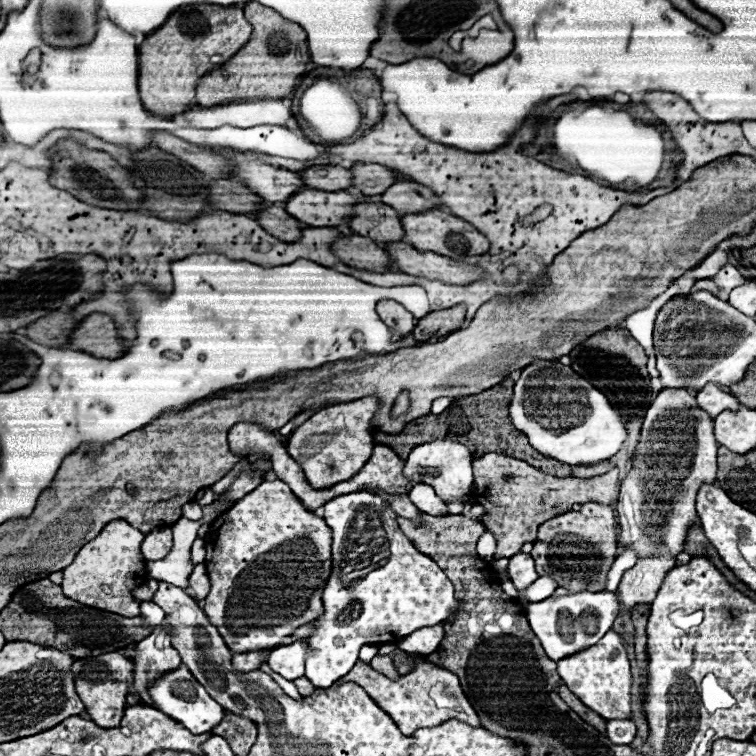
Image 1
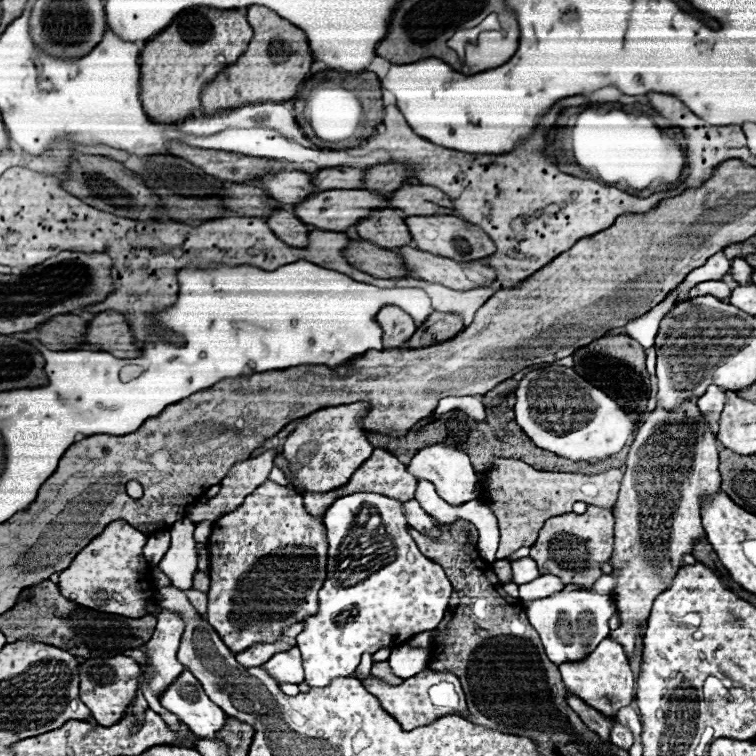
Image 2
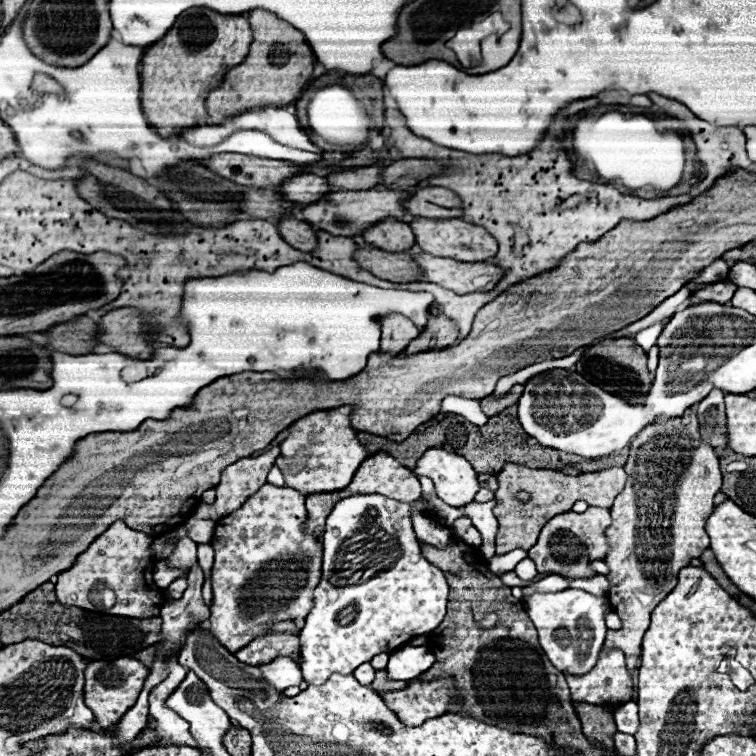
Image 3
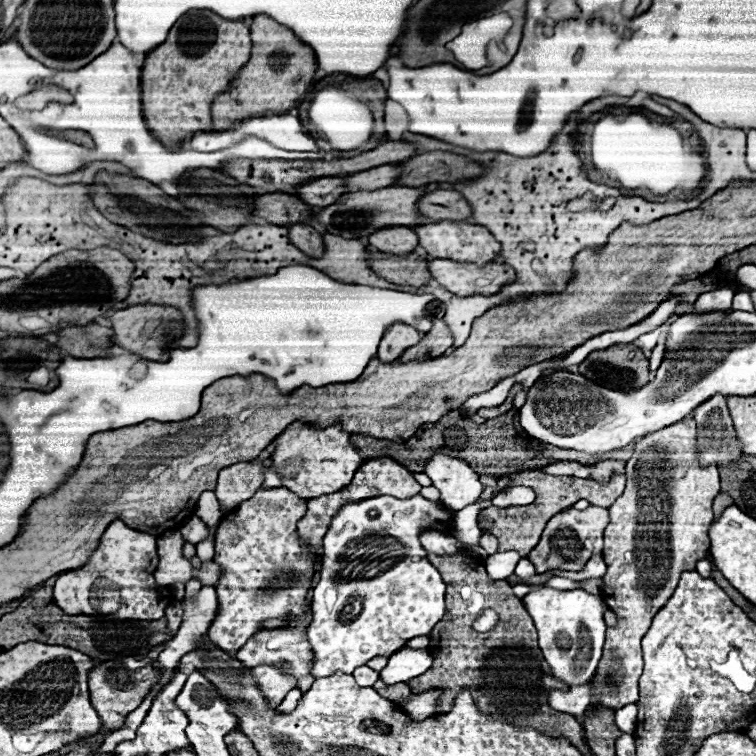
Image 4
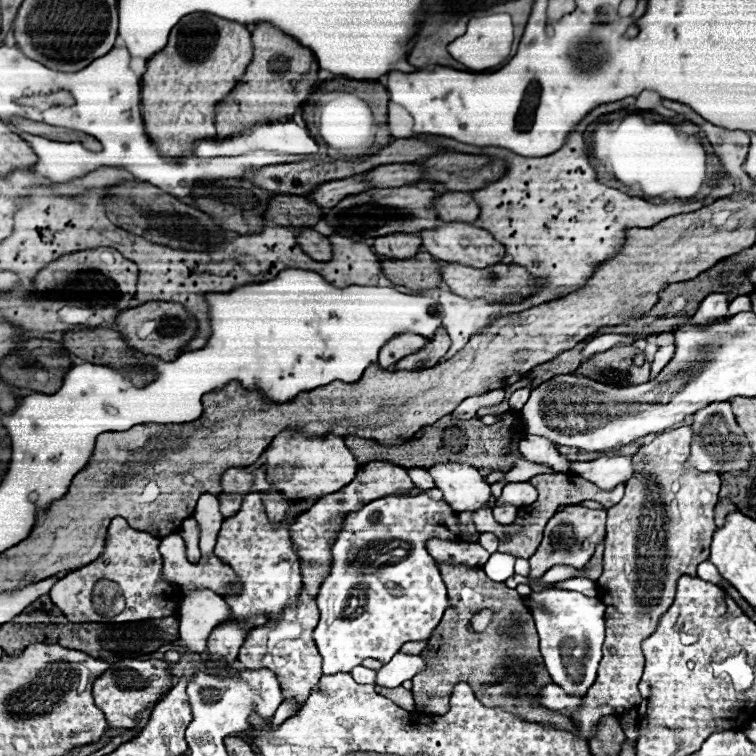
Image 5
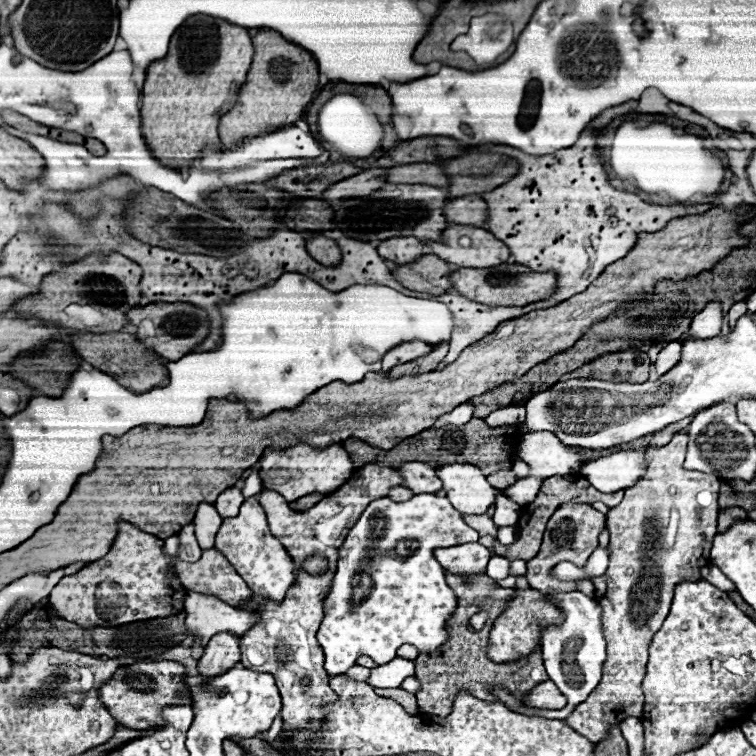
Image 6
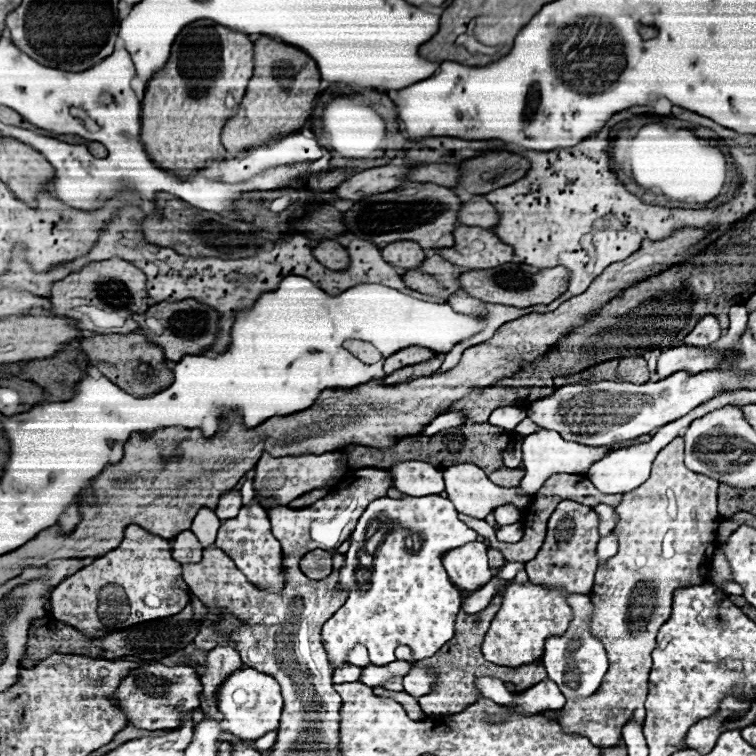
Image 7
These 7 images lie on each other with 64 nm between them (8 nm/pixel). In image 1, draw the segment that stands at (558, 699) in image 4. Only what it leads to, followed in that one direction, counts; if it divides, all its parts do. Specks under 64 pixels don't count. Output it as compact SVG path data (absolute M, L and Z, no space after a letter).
M608 630L604 638L570 658L558 660L558 674L562 682L594 712L606 720L628 720L632 716L632 672L624 642L618 632Z

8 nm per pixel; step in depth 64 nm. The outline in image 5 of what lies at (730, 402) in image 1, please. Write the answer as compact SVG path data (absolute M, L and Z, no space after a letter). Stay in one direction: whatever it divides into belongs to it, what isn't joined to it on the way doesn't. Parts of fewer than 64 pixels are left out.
M710 402L702 410L694 412L694 438L692 438L692 452L686 466L708 472L732 472L732 470L748 470L750 460L754 454L750 452L750 444L744 438L744 432L734 420L730 402Z

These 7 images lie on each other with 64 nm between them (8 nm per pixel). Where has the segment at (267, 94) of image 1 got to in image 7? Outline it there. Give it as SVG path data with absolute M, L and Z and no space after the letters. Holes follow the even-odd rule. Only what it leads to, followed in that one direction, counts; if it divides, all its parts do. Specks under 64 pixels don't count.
M270 36L254 42L254 74L248 82L238 112L222 128L222 144L230 156L246 148L266 144L270 138L296 132L312 114L314 100L320 94L320 72L316 62L302 50ZM296 78L296 80L294 80Z

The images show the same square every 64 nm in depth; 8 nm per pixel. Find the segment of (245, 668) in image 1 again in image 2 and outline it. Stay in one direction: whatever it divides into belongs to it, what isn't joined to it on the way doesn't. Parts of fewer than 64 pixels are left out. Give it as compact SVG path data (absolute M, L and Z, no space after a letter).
M278 640L278 642L274 642L274 644L258 644L258 646L252 646L252 648L244 650L244 652L238 652L238 654L236 654L236 660L238 660L240 666L256 668L256 666L266 664L272 654L282 652L282 650L290 650L290 648L292 648L292 646L286 644L286 642L282 642L282 640Z

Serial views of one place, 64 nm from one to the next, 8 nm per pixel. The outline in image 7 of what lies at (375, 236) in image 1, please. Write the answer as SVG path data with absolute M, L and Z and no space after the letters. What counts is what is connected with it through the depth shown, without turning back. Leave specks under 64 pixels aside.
M398 240L398 242L390 242L382 248L382 256L386 262L390 262L396 268L404 268L404 270L412 270L418 268L418 262L426 260L424 250L418 246L418 242L412 240Z

